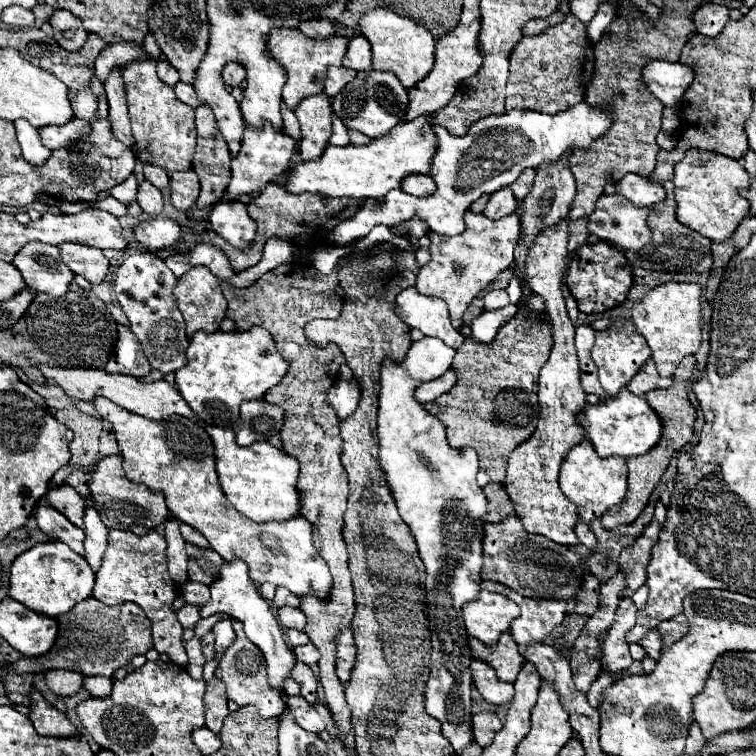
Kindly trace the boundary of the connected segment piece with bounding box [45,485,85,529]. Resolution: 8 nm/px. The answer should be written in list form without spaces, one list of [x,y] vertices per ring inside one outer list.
[[[59,485],[49,489],[45,495],[47,503],[57,509],[61,515],[65,515],[75,527],[83,529],[83,515],[85,515],[85,501],[71,485]]]

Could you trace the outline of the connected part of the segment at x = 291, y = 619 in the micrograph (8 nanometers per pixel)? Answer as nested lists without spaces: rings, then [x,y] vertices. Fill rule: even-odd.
[[[283,607],[277,611],[277,617],[283,627],[293,627],[293,629],[305,629],[305,615],[301,609],[295,607]]]

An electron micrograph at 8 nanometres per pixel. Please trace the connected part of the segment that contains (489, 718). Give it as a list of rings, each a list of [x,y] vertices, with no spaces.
[[[477,713],[473,715],[473,735],[475,735],[475,743],[481,745],[481,747],[487,747],[491,745],[495,733],[501,729],[501,721],[495,713]]]

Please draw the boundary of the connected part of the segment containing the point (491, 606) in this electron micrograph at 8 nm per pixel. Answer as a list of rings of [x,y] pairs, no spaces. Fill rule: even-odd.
[[[481,591],[479,599],[463,605],[463,619],[467,633],[483,641],[485,645],[495,645],[503,631],[509,631],[509,625],[519,617],[519,607],[511,599]]]

